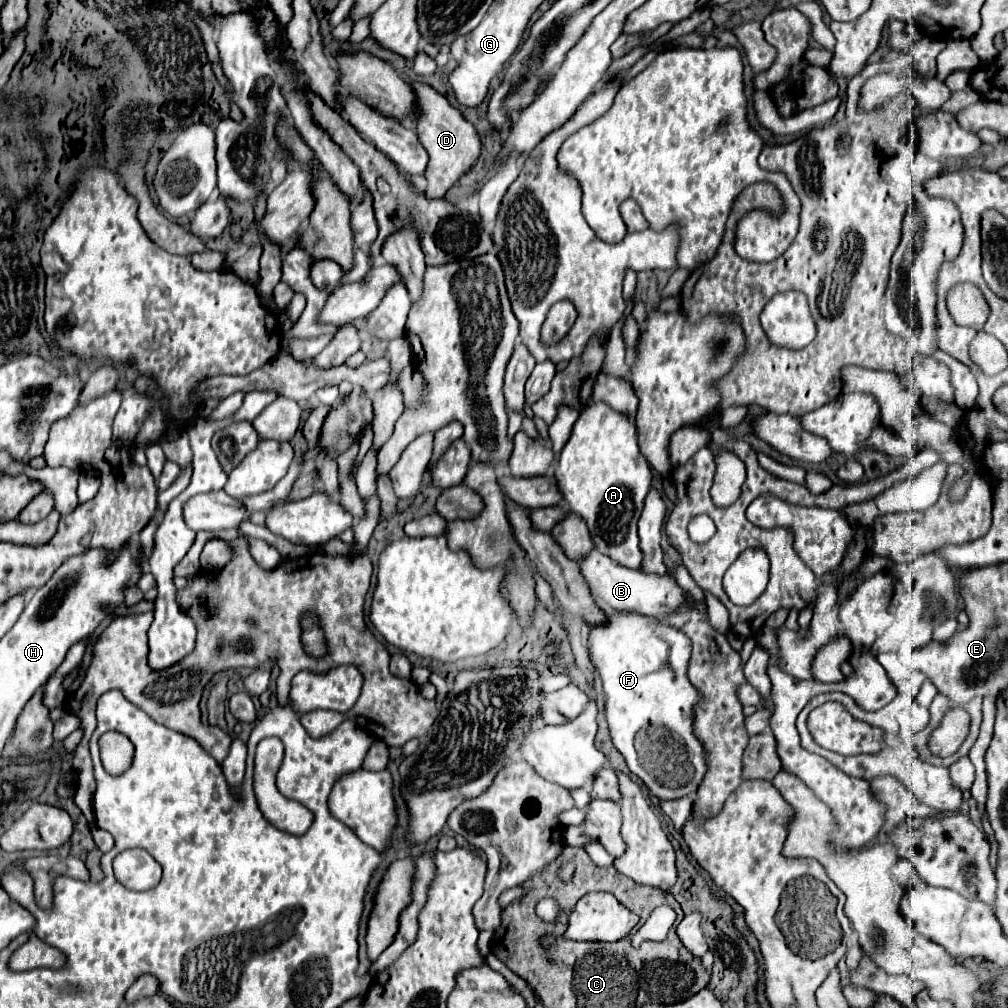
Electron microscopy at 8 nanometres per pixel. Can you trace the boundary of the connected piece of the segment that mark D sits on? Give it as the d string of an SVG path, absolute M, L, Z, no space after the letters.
M410 80L408 82L412 92L414 92L414 106L416 106L416 114L412 116L412 122L416 126L420 144L424 146L424 150L430 156L430 162L426 166L424 178L426 178L426 198L442 198L446 194L446 190L474 164L474 160L480 154L480 138L474 130L474 126L470 122L466 122L462 118L462 114L450 106L450 102L436 92L430 84L418 82L418 80Z

